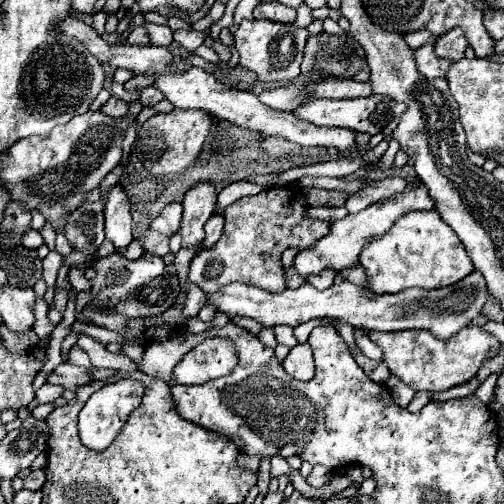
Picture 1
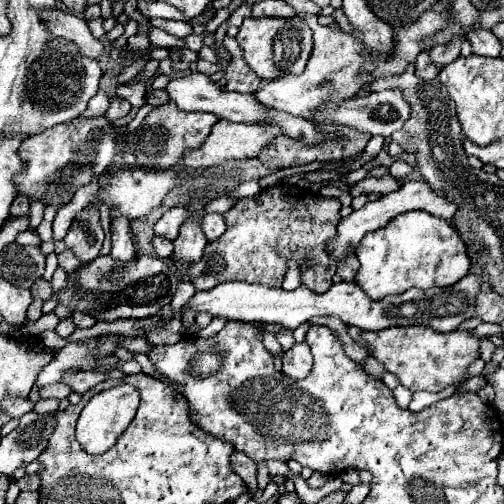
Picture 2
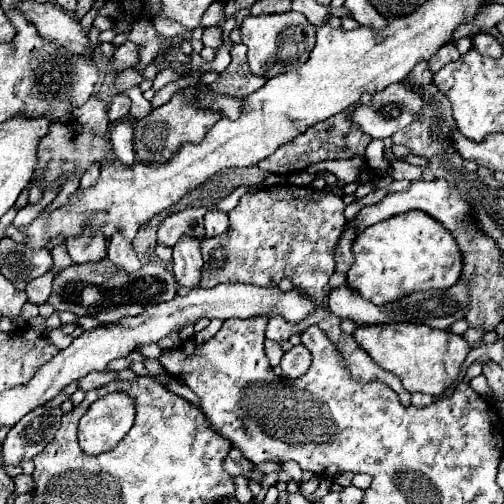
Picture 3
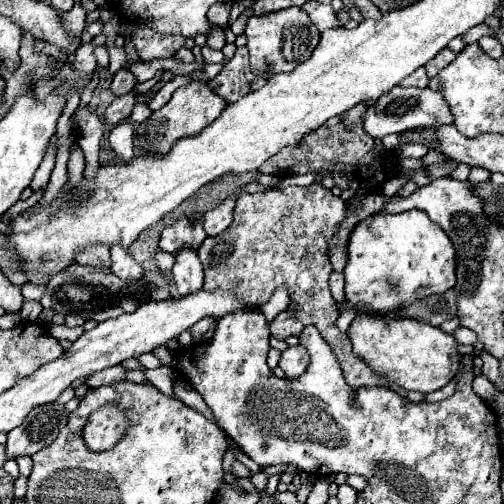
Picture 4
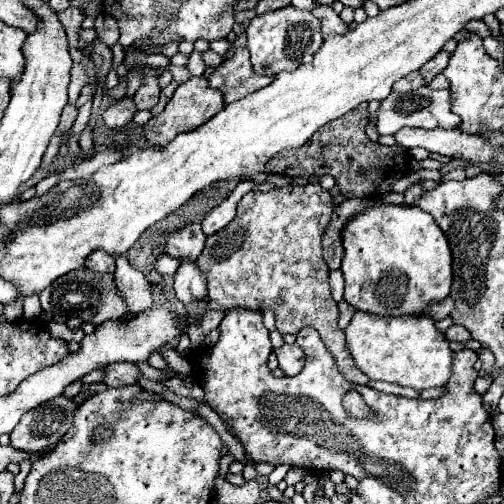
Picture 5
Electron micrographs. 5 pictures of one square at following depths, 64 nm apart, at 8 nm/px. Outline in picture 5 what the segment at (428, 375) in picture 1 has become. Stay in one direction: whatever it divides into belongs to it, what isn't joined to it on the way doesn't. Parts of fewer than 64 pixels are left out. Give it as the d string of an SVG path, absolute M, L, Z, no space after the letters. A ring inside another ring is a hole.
M356 312L346 328L346 342L358 368L372 380L386 380L422 392L444 386L452 376L454 352L450 350L450 342L446 334L424 316L386 318L368 312Z

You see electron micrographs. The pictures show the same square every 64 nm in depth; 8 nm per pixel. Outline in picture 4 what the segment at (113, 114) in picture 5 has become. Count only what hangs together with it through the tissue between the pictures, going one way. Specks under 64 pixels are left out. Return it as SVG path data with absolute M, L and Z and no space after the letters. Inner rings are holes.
M130 92L130 94L124 94L124 96L116 96L114 102L106 108L106 114L104 114L106 124L108 124L108 126L116 126L118 122L126 120L126 118L132 114L134 102L136 102L136 98L134 98L132 92Z

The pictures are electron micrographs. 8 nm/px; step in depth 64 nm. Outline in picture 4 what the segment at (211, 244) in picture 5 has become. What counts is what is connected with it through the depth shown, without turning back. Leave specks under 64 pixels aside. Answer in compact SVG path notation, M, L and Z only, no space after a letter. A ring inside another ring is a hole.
M320 184L242 194L236 200L234 222L220 236L206 238L198 248L198 256L204 266L204 290L232 290L244 300L248 298L252 304L264 304L280 284L286 284L290 296L302 310L296 314L287 309L276 316L276 327L269 327L271 337L286 340L292 334L298 336L312 324L332 346L350 386L388 386L402 398L408 398L404 388L384 376L378 376L362 358L354 356L348 334L342 334L336 326L340 312L328 288L328 276L332 274L328 244L344 218L346 202Z

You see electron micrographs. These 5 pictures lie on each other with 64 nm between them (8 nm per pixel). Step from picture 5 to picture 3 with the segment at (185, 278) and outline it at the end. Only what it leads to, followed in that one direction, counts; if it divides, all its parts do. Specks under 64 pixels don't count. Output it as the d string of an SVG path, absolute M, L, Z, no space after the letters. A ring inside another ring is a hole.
M184 234L176 246L172 248L174 256L174 276L180 286L196 288L200 282L200 268L202 268L202 254L200 254L202 238Z

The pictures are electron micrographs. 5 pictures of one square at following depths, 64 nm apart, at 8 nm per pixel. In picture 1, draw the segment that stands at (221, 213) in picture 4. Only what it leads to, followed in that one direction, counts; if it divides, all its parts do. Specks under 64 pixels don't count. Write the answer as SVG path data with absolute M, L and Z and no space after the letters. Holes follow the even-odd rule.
M220 214L210 216L210 220L208 220L208 222L206 222L206 226L204 226L206 238L204 238L204 242L202 242L202 248L210 248L210 246L214 246L214 244L216 244L216 240L220 238L220 234L222 234L223 228L224 218L222 218Z

